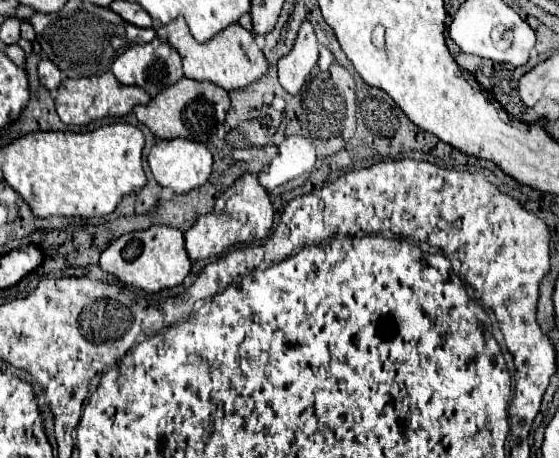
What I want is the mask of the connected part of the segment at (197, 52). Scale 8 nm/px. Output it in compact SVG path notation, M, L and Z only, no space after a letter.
M174 20L172 24L156 26L156 36L170 46L174 46L182 58L182 70L186 78L192 80L208 80L224 90L240 90L248 86L252 80L258 80L268 70L268 62L262 50L254 44L254 36L250 30L242 28L240 24L230 24L228 28L220 30L212 40L196 42L184 24L184 20Z

